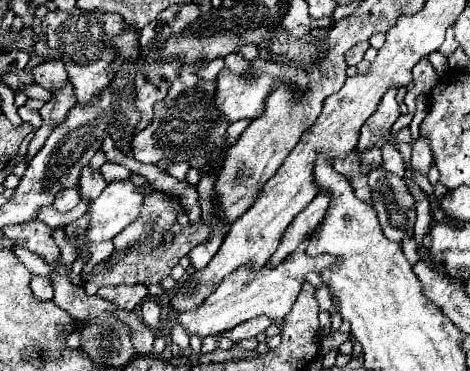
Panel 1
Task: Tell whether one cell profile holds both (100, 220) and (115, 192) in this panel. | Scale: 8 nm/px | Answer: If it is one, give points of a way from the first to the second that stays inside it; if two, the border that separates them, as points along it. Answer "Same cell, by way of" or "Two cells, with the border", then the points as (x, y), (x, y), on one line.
Same cell, by way of (108, 206)

